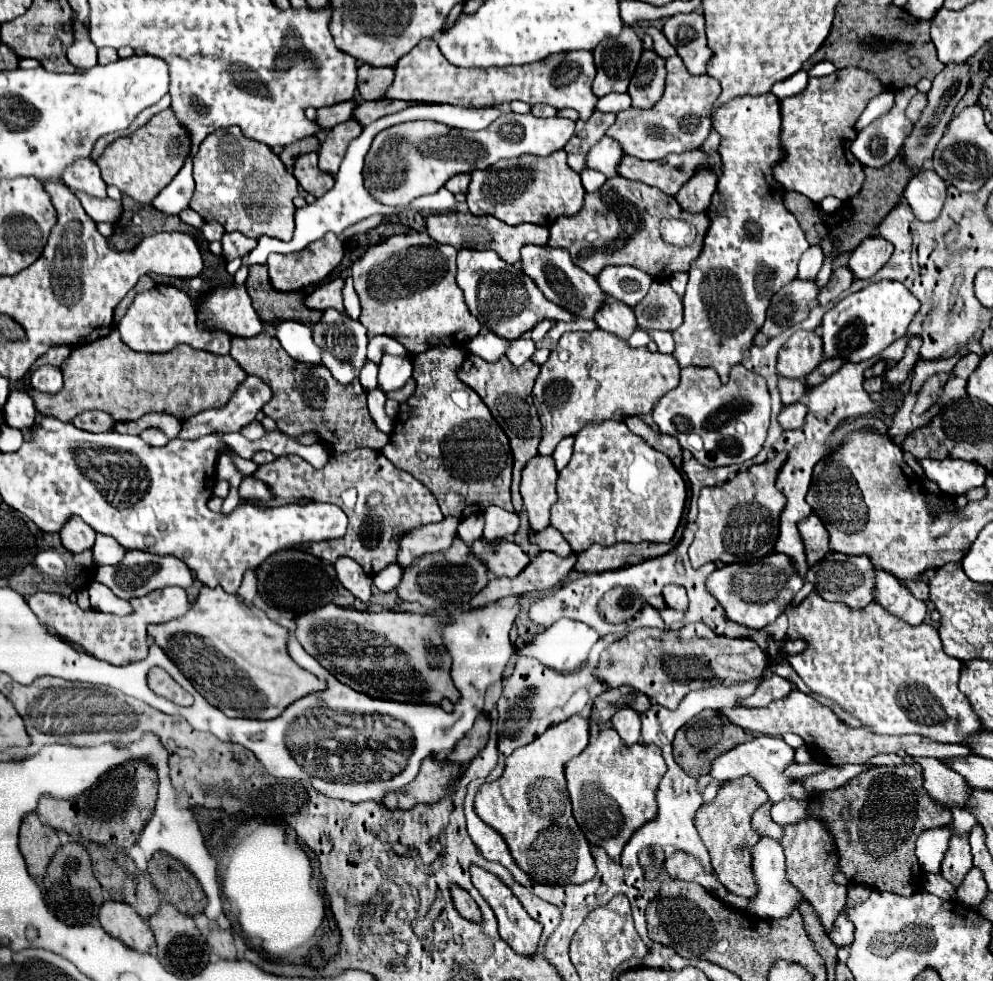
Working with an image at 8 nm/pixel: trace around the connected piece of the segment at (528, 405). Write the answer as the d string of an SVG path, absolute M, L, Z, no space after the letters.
M467 353L463 359L463 365L457 369L459 379L469 385L481 399L483 403L493 411L495 421L503 427L505 435L511 441L511 451L515 457L513 465L513 505L515 513L521 511L521 495L519 495L519 479L521 479L521 469L523 465L537 455L537 445L539 445L539 435L541 435L541 423L531 399L531 389L533 383L539 375L539 365L533 361L527 361L519 369L509 363L507 357L501 357L497 363L489 363L473 353Z

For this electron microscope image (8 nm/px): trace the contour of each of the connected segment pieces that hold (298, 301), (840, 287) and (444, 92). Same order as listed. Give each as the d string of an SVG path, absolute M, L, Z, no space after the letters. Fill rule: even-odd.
M251 265L247 291L259 317L263 321L277 321L277 319L293 319L303 323L313 323L319 319L321 311L311 311L305 307L305 293L303 291L277 291L271 281L265 265Z
M837 267L833 273L831 273L831 279L827 283L827 289L831 291L833 297L839 297L841 293L845 293L851 283L853 283L853 271L849 267Z
M421 39L407 55L403 55L395 65L395 79L387 89L387 99L403 101L425 101L425 103L449 103L463 107L489 107L509 103L513 99L525 101L529 105L545 103L555 109L571 107L579 113L579 119L587 121L595 111L597 97L591 91L595 79L593 53L587 51L567 51L559 55L549 55L539 63L523 67L457 67L445 59L441 49L433 39Z

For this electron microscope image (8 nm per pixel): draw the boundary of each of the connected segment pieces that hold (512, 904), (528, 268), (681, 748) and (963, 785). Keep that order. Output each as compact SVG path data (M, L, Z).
M471 865L471 867L469 867L469 873L471 873L471 879L473 879L475 887L479 889L479 893L485 897L485 901L489 901L491 909L495 911L495 917L497 917L497 921L499 921L499 935L501 935L519 955L535 957L537 945L539 945L539 939L541 939L541 933L543 933L543 927L539 925L539 921L535 921L531 915L527 915L527 911L521 907L519 899L515 899L513 891L511 891L497 875L491 875L491 873L487 873L485 869L481 869L481 867L477 867L477 865Z
M527 245L521 251L521 267L523 271L537 283L537 287L543 291L543 295L557 303L559 307L567 309L569 313L583 317L583 319L595 319L597 311L605 305L607 295L601 291L597 279L583 269L575 267L571 263L571 257L563 249L553 249L553 247L535 247Z
M701 711L699 715L695 715L691 721L687 721L675 735L673 741L673 757L677 761L677 765L691 777L699 777L699 775L707 775L711 769L713 759L717 759L719 755L731 751L733 747L747 743L755 739L751 733L743 731L741 727L735 727L721 711Z
M915 757L911 761L923 767L923 779L925 779L923 787L937 805L945 809L967 807L967 803L971 801L973 789L963 775L947 767L947 763L943 763L941 759Z

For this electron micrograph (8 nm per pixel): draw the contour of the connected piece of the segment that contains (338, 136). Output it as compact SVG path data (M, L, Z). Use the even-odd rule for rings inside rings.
M349 119L345 123L339 123L335 125L325 141L321 143L321 149L319 149L319 169L335 175L339 171L339 165L343 161L343 155L345 155L345 149L347 149L347 143L351 139L355 139L359 133L363 131L361 123L355 121L355 119Z

